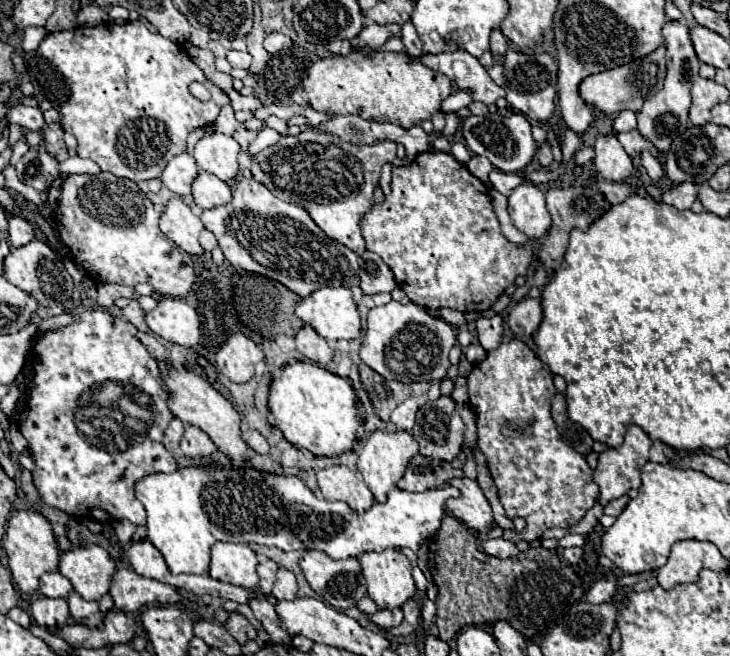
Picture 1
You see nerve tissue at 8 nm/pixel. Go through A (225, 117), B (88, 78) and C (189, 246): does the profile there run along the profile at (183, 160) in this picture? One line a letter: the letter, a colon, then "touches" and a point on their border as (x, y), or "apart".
A: apart
B: touches (169, 161)
C: touches (182, 199)

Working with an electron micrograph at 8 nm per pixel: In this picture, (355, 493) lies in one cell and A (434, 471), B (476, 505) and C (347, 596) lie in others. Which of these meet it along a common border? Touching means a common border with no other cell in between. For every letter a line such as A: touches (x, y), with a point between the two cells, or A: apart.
A: apart
B: apart
C: apart

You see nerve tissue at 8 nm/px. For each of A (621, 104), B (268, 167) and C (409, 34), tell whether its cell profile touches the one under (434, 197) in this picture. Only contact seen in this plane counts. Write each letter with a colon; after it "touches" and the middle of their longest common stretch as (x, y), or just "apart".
A: apart
B: touches (362, 229)
C: apart

